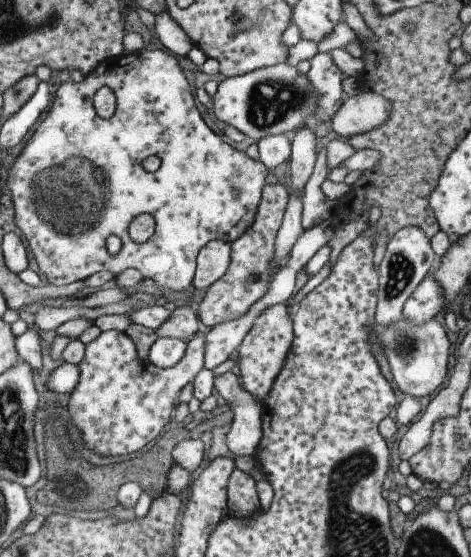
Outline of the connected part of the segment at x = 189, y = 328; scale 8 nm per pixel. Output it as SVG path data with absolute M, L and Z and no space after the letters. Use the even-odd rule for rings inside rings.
M189 305L171 307L171 316L155 331L159 337L189 340L199 330L198 316Z

